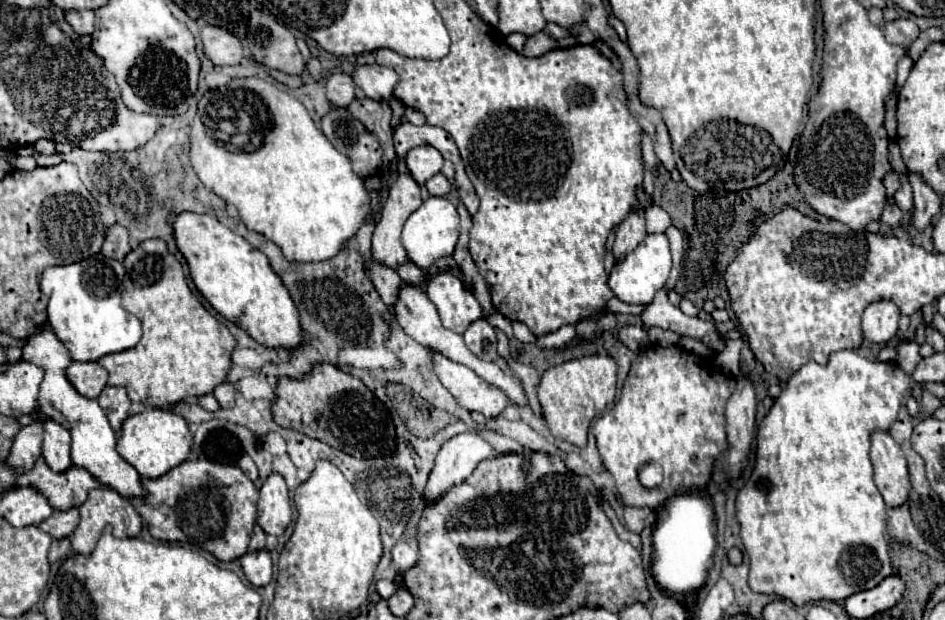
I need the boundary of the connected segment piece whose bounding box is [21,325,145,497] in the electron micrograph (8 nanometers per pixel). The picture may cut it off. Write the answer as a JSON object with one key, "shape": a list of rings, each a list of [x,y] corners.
{"shape":[[[45,325],[41,331],[31,333],[25,339],[25,345],[21,347],[21,351],[23,351],[21,361],[41,365],[45,371],[43,383],[39,385],[39,409],[53,421],[59,421],[59,425],[63,425],[71,433],[71,461],[75,465],[87,469],[93,477],[97,477],[101,483],[109,485],[121,497],[143,495],[145,489],[141,485],[141,475],[115,449],[117,437],[107,421],[105,411],[99,407],[97,399],[87,399],[81,393],[77,393],[77,389],[67,379],[65,371],[69,369],[73,359],[71,359],[67,347],[57,339],[57,335]]]}

